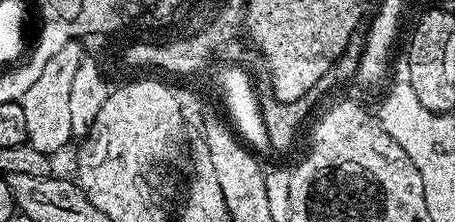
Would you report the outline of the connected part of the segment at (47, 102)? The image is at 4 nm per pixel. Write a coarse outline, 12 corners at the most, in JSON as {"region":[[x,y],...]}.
{"region":[[60,48],[19,101],[27,143],[54,154],[74,139],[71,85],[87,56]]}

